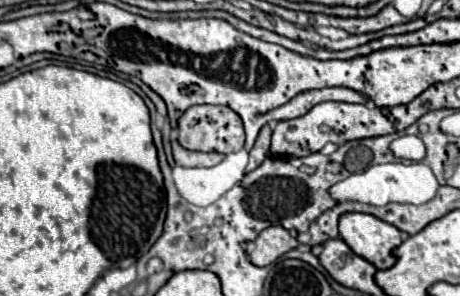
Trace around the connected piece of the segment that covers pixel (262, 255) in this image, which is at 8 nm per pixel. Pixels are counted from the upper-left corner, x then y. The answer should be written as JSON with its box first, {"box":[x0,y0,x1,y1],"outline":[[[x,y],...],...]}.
{"box":[249,226,297,266],"outline":[[[269,226],[255,240],[255,250],[249,258],[255,266],[269,266],[291,248],[297,248],[297,244],[295,236],[289,230],[283,230],[283,226]]]}

